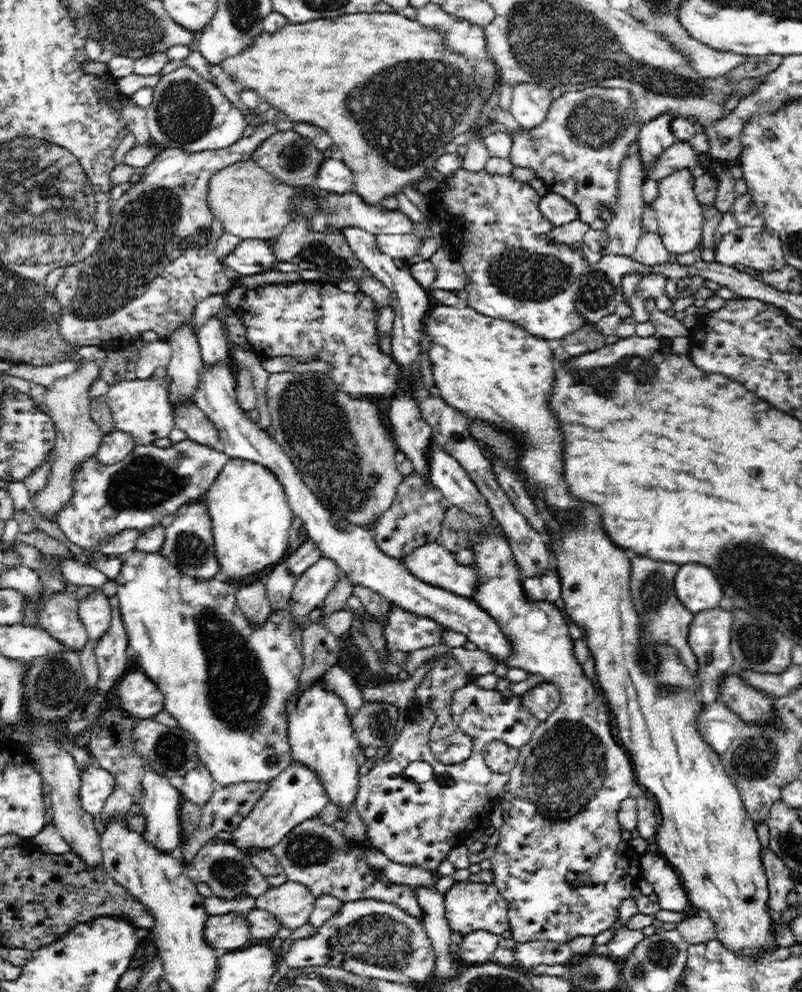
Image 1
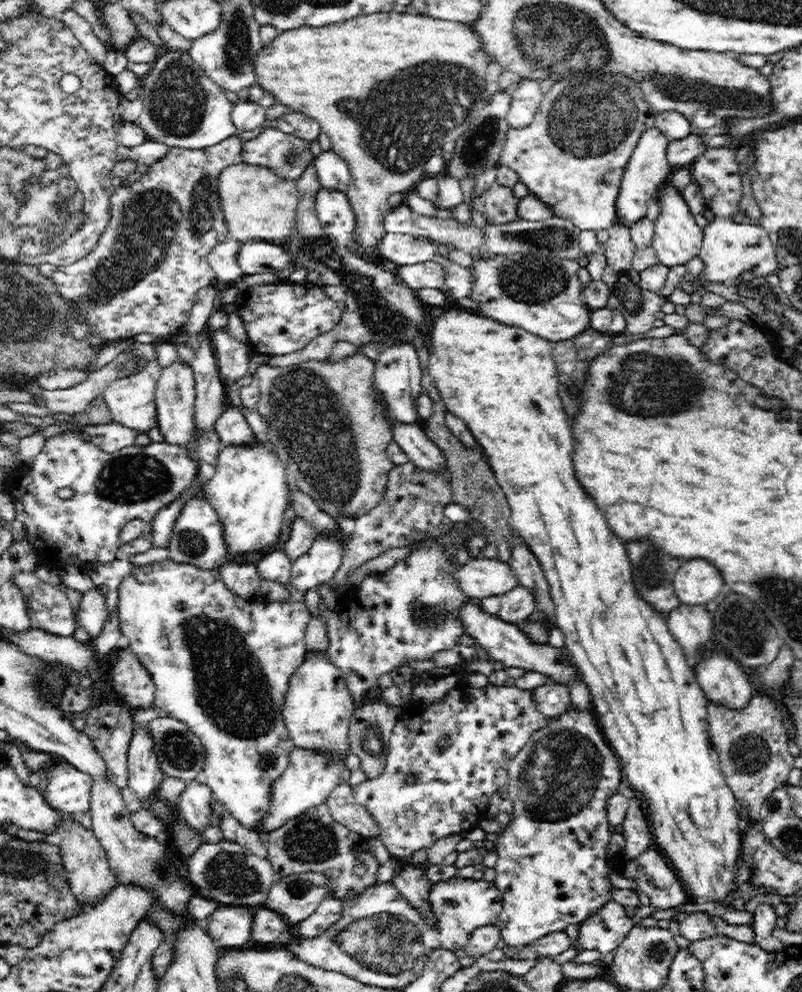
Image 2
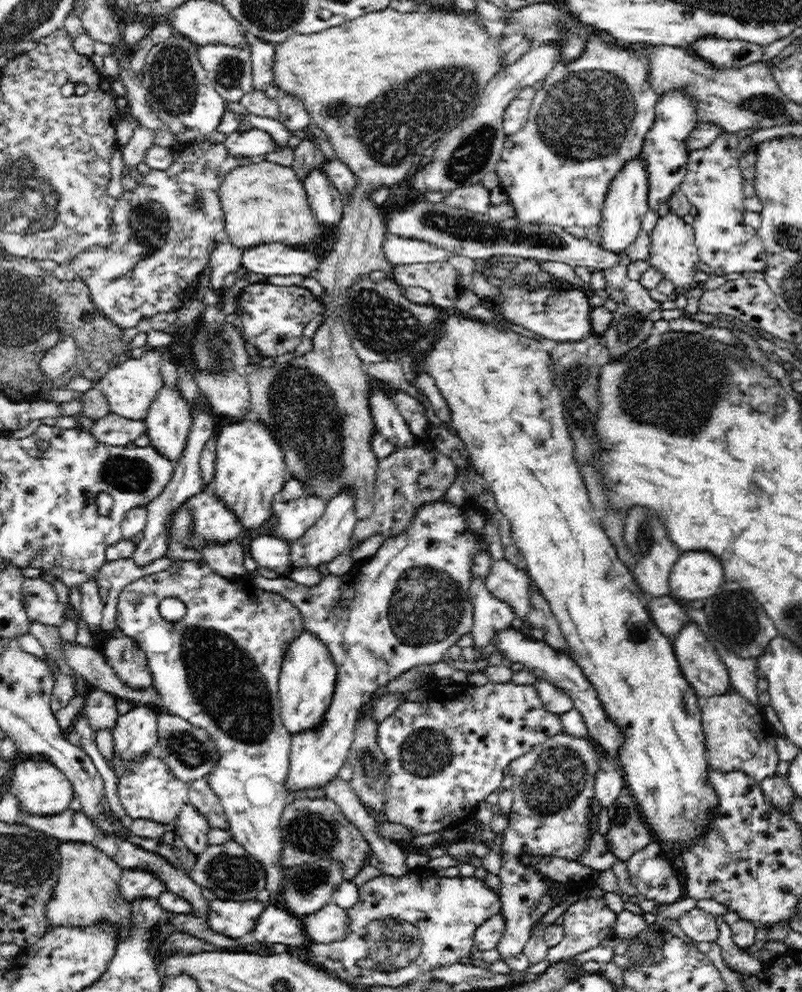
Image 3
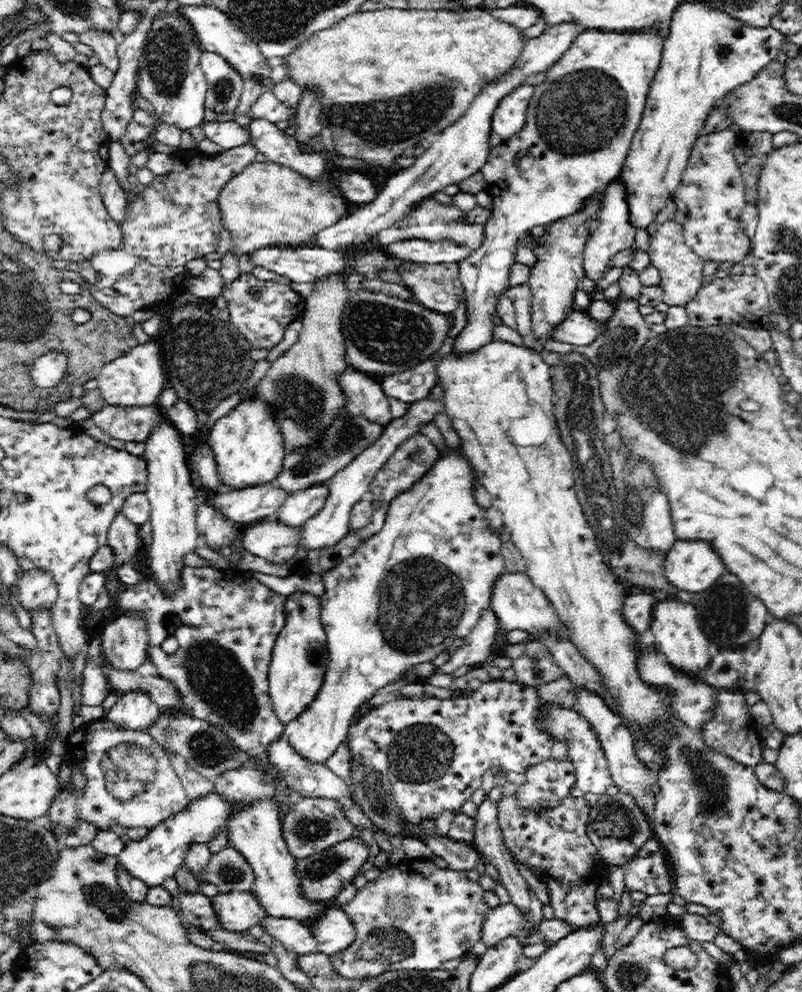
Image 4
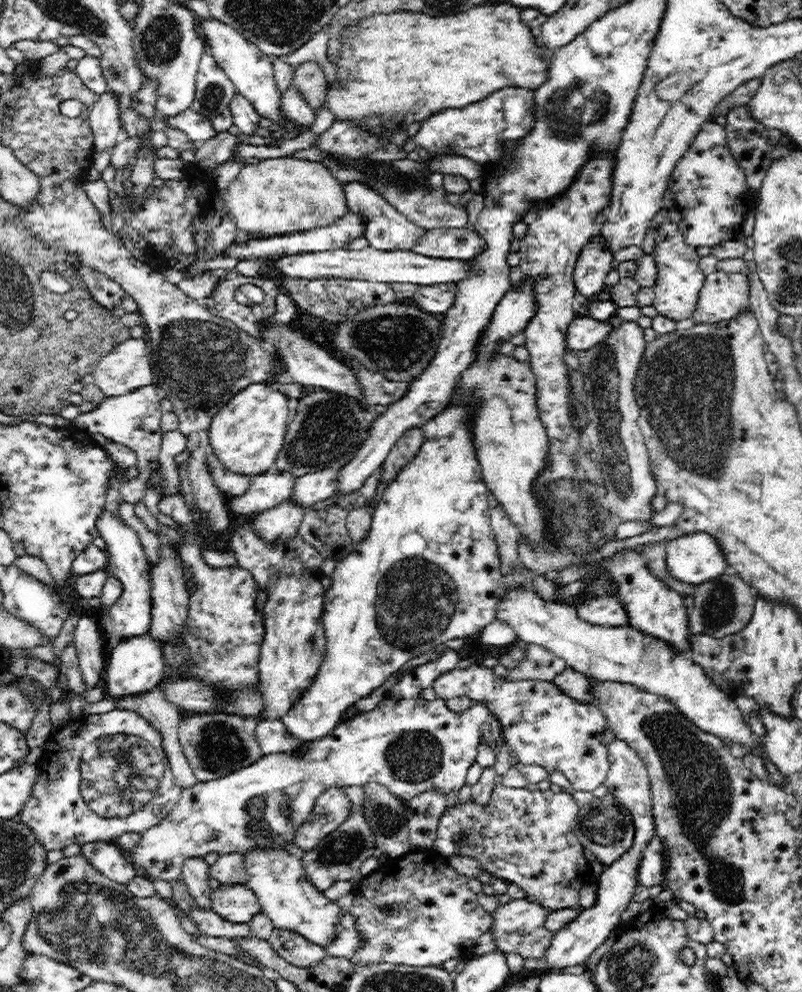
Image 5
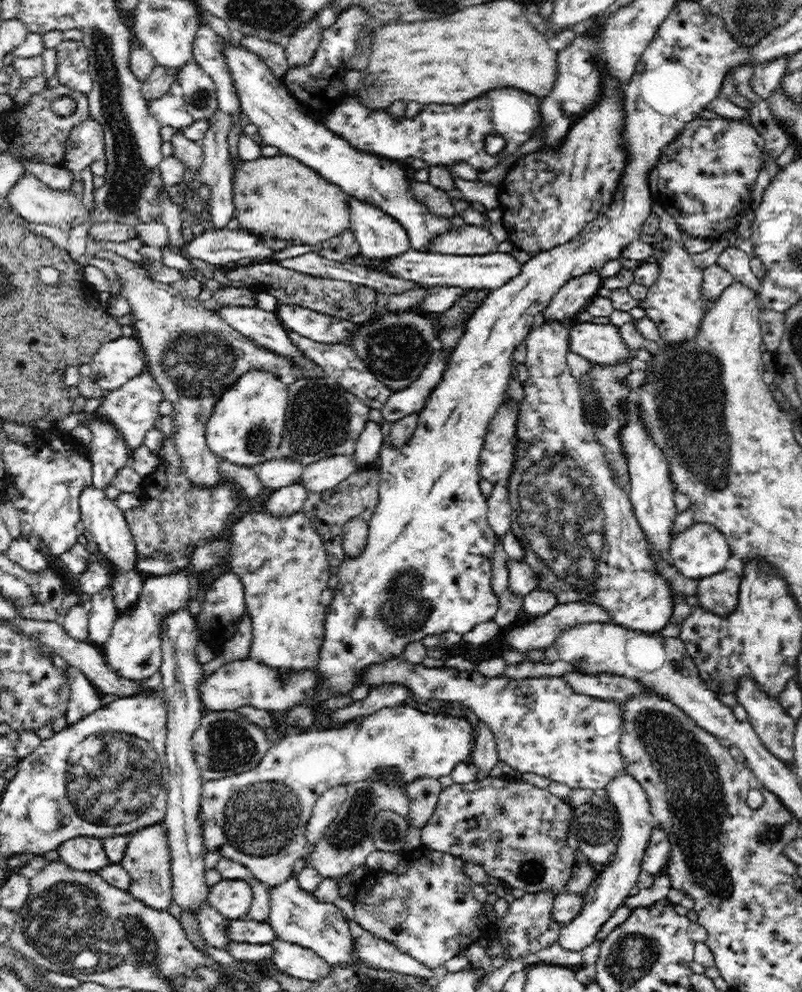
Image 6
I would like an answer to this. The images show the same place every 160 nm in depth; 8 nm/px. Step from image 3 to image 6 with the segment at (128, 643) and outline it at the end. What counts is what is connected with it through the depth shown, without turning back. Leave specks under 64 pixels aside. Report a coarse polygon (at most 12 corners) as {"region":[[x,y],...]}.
{"region":[[94,485],[81,492],[83,525],[113,569],[117,616],[146,575],[123,511]]}

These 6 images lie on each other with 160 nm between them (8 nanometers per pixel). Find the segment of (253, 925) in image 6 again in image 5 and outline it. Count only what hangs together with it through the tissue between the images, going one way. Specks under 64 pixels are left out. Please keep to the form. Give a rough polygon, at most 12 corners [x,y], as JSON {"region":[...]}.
{"region":[[194,905],[190,920],[204,935],[253,936],[249,923],[231,923]]}

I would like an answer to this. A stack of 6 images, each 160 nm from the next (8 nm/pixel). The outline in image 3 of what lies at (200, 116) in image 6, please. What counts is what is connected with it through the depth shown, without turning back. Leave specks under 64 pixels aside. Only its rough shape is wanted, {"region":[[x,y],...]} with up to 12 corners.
{"region":[[251,37],[198,57],[225,108],[253,89]]}

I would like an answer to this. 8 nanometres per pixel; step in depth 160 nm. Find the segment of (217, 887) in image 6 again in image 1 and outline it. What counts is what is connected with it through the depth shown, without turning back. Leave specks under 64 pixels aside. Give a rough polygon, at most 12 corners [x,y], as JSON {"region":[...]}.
{"region":[[210,915],[203,933],[210,947],[241,950],[252,937],[246,917]]}

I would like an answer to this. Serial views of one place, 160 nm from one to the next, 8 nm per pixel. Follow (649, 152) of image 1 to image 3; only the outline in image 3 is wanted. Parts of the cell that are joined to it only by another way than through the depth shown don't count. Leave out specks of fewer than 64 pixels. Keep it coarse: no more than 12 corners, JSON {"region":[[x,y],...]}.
{"region":[[636,156],[606,193],[598,247],[629,248],[648,212],[648,173]]}

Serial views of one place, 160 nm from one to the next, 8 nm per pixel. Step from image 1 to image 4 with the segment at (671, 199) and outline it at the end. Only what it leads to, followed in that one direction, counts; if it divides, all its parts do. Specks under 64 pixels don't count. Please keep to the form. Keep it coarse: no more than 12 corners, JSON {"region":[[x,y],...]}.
{"region":[[673,220],[650,235],[662,301],[685,307],[702,287],[705,261]]}

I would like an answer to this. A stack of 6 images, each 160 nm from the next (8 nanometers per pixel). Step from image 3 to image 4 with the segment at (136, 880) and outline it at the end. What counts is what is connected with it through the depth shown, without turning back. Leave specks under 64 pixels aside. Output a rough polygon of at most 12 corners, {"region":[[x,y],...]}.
{"region":[[216,791],[127,841],[124,872],[161,887],[190,844],[228,834]]}

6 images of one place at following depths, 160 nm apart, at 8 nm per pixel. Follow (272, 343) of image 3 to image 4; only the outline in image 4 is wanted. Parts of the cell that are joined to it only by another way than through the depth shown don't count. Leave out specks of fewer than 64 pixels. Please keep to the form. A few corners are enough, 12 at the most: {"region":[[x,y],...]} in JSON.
{"region":[[240,274],[223,290],[230,321],[271,350],[306,300],[289,286]]}

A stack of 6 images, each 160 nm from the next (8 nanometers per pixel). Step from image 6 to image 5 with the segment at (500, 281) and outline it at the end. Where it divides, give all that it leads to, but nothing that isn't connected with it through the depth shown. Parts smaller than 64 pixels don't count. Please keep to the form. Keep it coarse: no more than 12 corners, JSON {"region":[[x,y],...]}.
{"region":[[330,250],[272,261],[289,278],[458,283],[471,262]]}

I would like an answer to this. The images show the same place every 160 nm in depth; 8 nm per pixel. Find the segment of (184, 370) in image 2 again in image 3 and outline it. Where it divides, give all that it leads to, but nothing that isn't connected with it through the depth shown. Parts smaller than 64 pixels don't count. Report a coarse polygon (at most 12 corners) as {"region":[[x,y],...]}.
{"region":[[159,390],[144,421],[151,447],[182,458],[193,418],[182,394]]}

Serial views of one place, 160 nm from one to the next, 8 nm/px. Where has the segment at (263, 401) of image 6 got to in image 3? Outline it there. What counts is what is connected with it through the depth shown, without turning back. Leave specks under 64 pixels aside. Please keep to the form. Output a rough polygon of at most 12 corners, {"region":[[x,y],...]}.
{"region":[[262,421],[222,424],[207,489],[246,526],[285,486],[282,447]]}

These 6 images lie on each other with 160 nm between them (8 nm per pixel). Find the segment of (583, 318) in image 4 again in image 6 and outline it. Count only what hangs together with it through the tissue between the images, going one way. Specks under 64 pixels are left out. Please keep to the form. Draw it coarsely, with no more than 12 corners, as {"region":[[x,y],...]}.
{"region":[[579,323],[569,350],[593,364],[633,356],[610,324]]}

